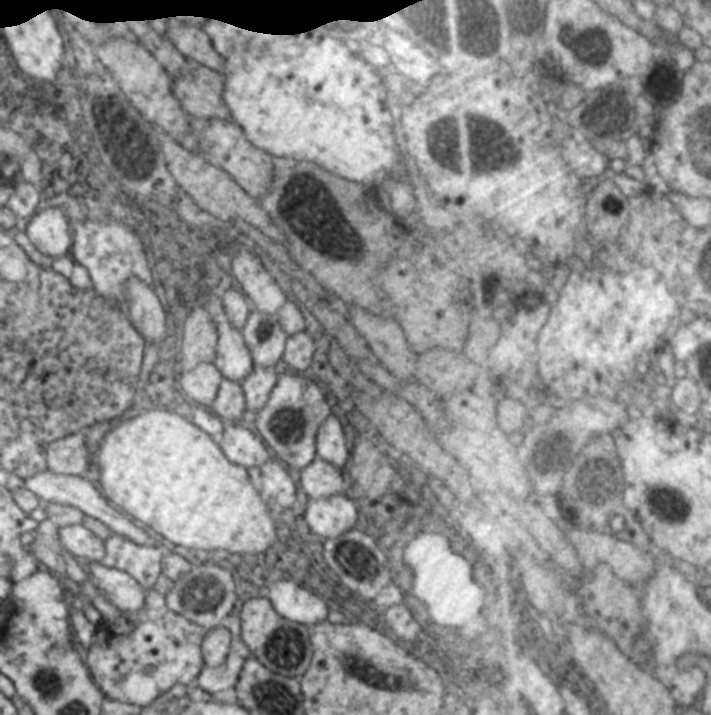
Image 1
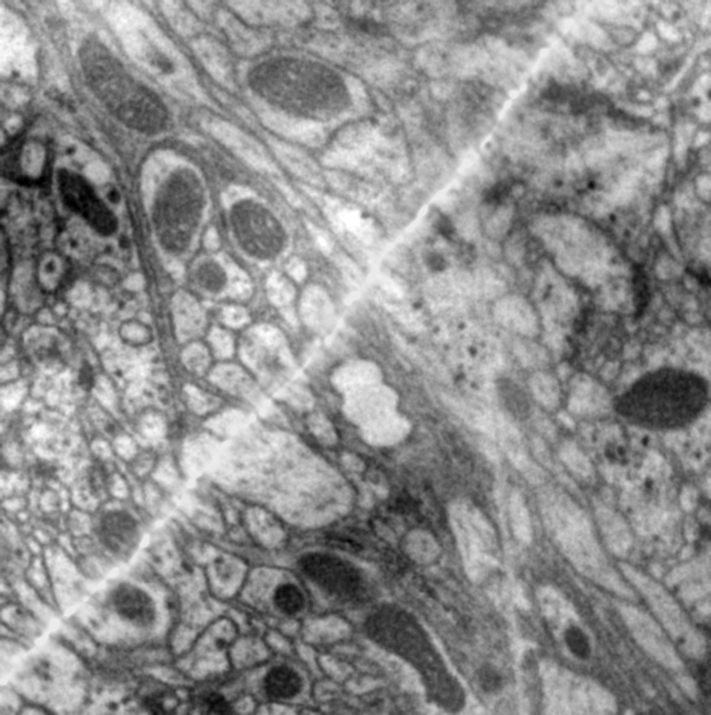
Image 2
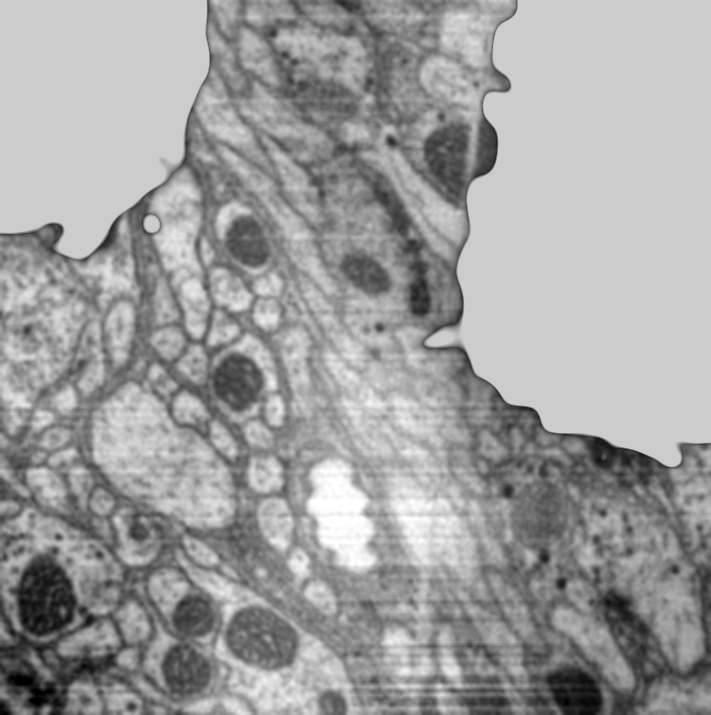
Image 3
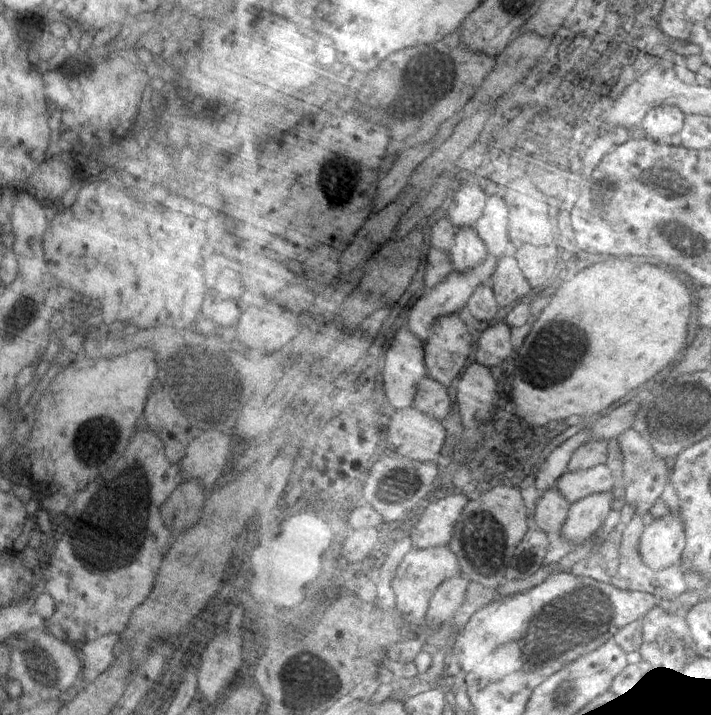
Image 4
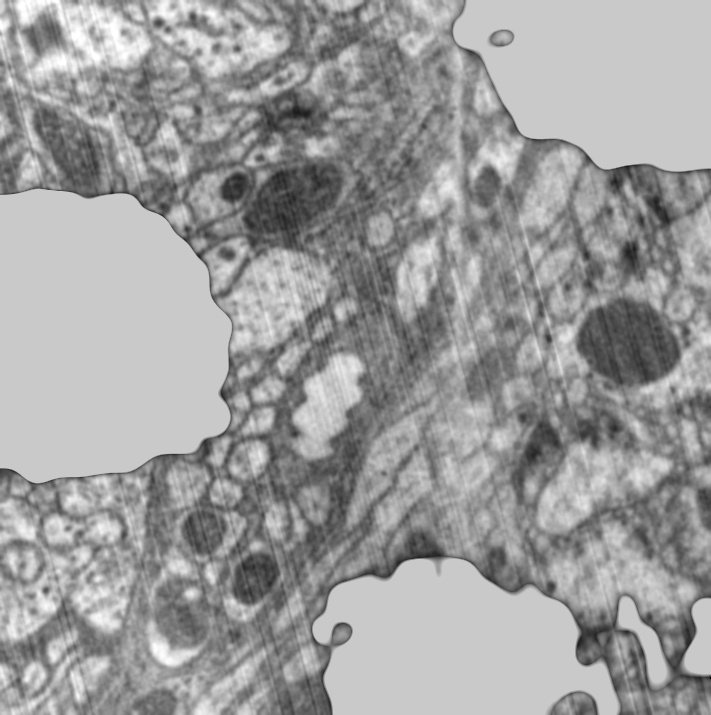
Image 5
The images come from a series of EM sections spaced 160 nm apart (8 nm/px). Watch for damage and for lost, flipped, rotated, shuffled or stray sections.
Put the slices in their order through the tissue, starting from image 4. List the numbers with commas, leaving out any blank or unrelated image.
4, 1, 3, 2, 5

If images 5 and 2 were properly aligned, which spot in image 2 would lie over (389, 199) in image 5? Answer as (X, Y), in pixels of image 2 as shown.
(439, 571)

